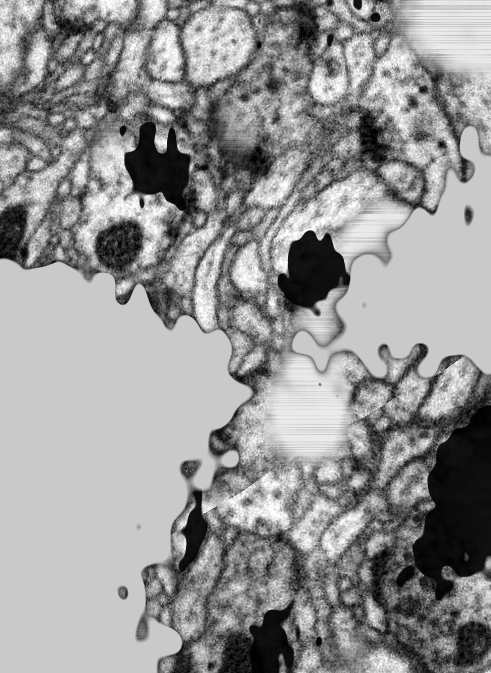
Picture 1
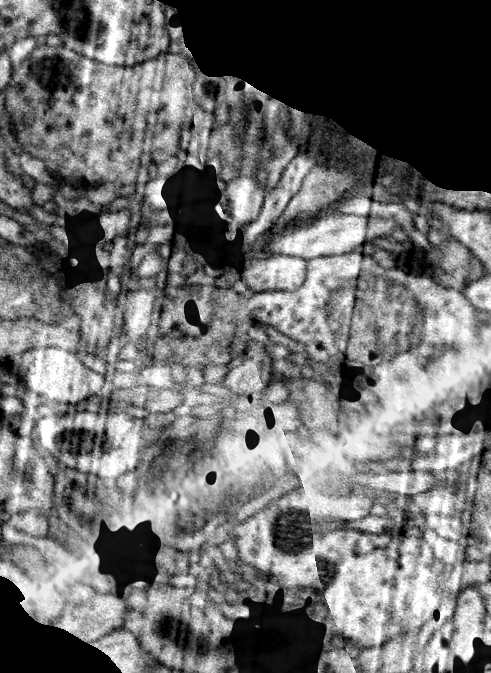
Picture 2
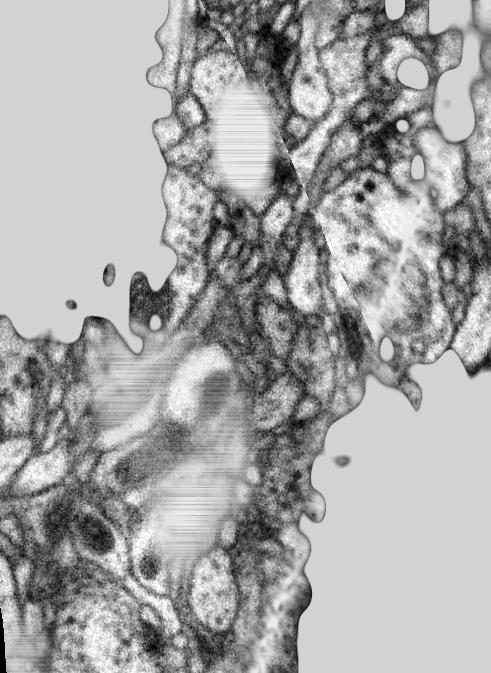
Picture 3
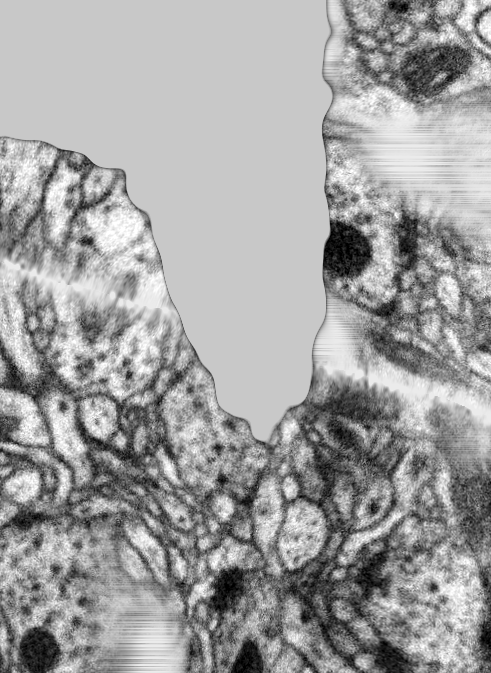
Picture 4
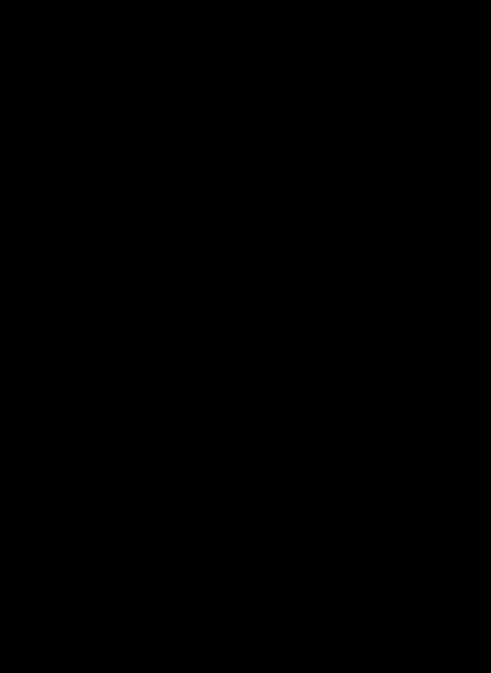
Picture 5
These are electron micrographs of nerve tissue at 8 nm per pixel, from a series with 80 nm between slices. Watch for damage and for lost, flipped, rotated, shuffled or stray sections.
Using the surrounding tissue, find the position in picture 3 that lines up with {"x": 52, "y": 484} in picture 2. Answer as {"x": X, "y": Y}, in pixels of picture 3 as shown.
{"x": 101, "y": 563}

